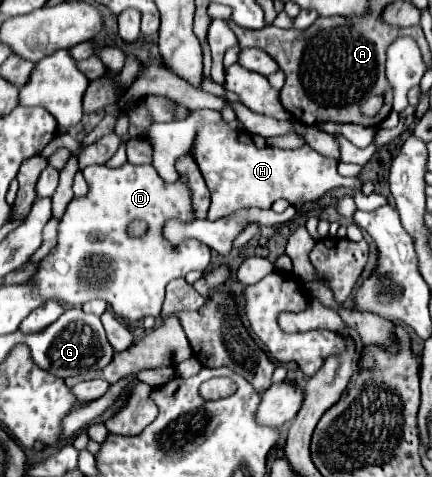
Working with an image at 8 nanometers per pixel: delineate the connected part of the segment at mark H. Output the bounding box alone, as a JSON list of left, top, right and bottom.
[190,122,388,220]

